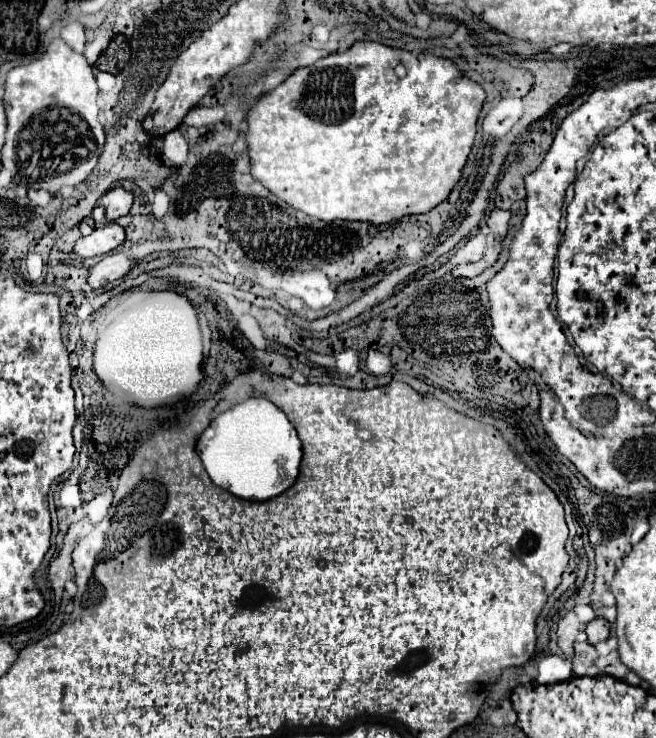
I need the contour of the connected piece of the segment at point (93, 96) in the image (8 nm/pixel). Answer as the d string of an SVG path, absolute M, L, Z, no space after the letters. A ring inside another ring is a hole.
M55 38L39 60L7 74L3 104L7 134L1 166L11 172L15 186L23 184L27 190L47 190L57 196L63 188L81 184L93 172L105 144L105 132L97 118L97 82L83 54Z

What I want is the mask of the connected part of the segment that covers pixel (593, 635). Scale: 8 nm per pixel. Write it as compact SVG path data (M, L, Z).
M605 618L591 620L585 626L585 634L589 638L589 644L597 644L601 640L607 640L609 638L609 622Z

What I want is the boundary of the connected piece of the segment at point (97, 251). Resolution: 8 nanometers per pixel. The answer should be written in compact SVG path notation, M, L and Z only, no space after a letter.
M109 224L107 228L95 228L89 236L75 242L73 252L81 258L93 258L113 252L125 240L125 230L119 224Z

